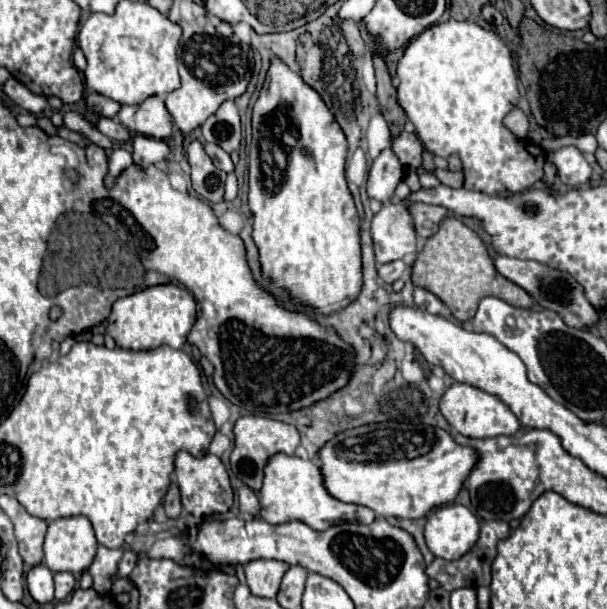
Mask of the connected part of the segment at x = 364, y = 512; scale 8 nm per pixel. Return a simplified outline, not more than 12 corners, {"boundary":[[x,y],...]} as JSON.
{"boundary":[[272,455],[258,491],[260,519],[324,531],[372,523],[374,511],[324,489],[310,459]]}

